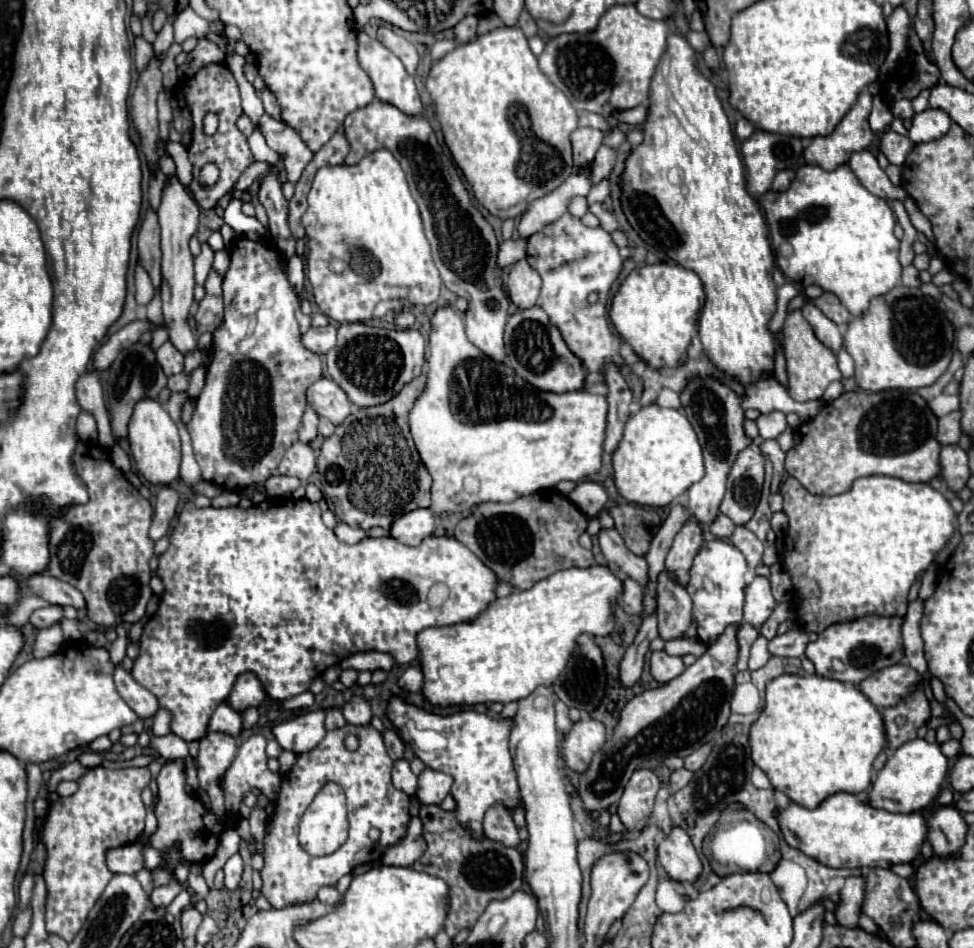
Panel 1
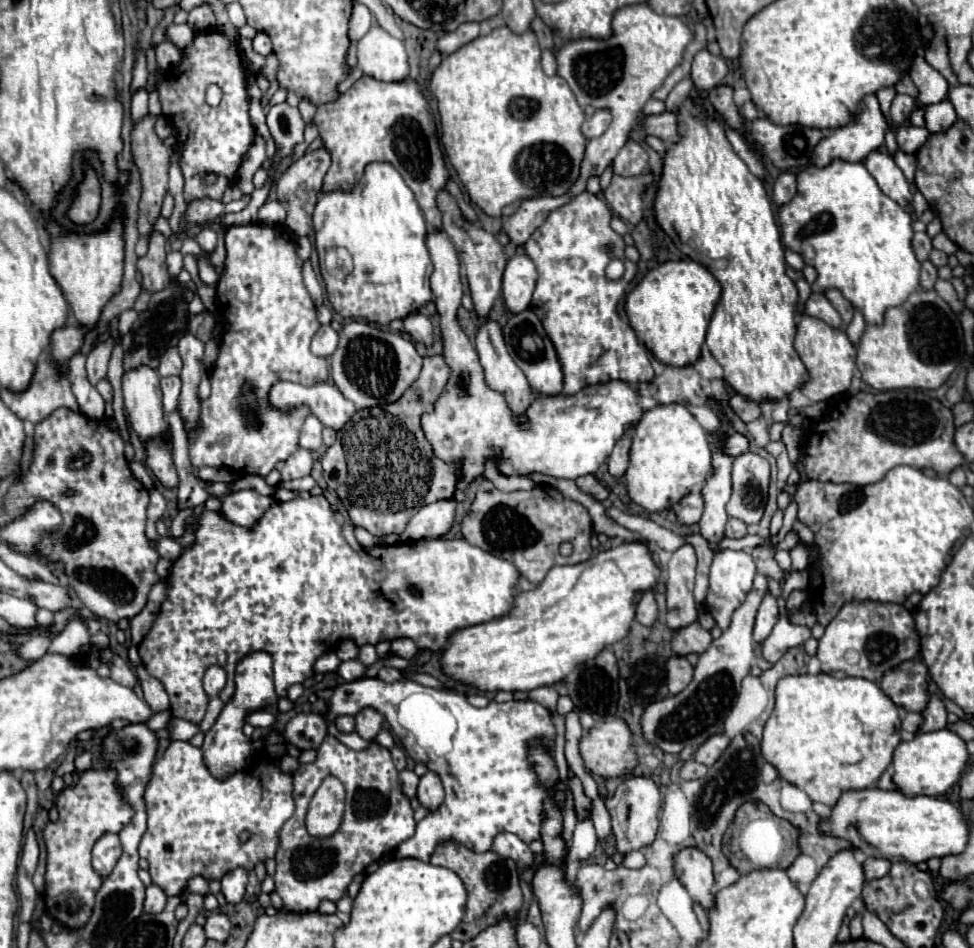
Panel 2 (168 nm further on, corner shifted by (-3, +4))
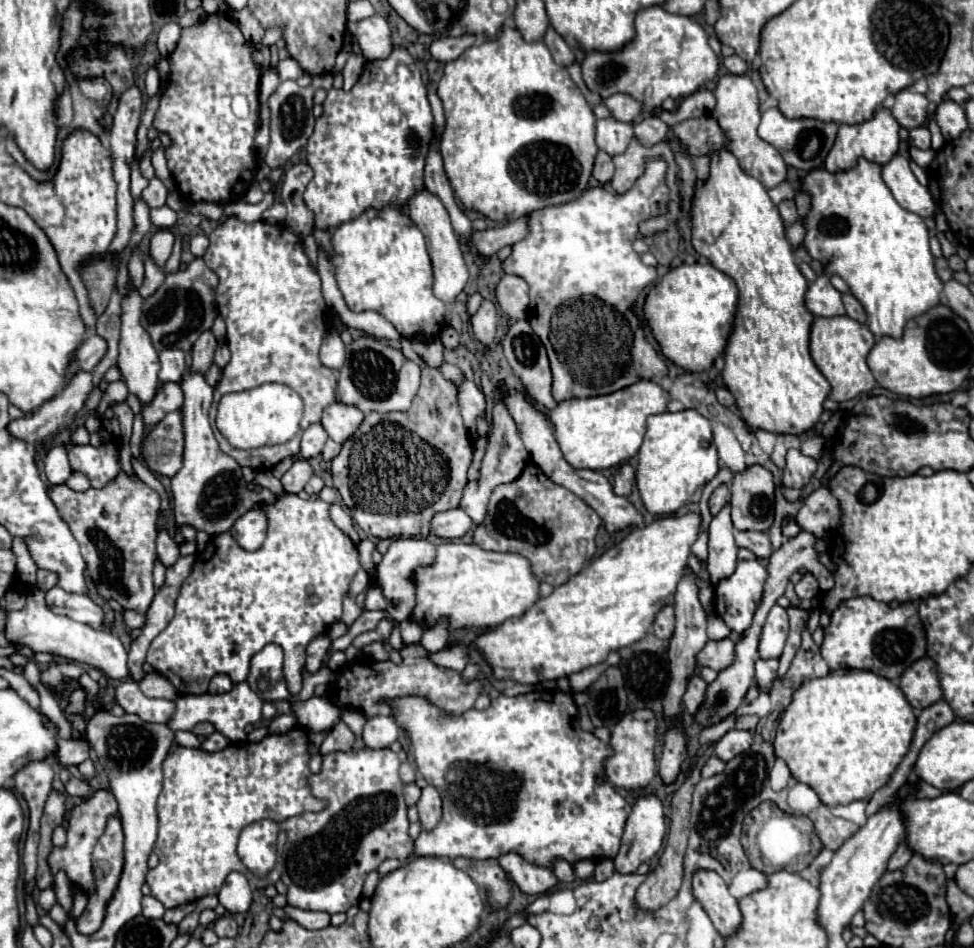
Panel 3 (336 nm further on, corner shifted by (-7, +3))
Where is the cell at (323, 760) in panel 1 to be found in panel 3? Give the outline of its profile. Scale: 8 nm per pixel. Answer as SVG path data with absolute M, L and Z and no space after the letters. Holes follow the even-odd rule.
M359 749L327 753L321 763L321 771L309 777L311 793L317 799L329 801L329 807L319 813L303 813L289 817L279 827L287 833L285 843L285 871L281 881L287 887L287 903L309 911L345 913L351 905L359 903L361 887L367 873L375 871L385 859L405 859L413 851L413 839L409 837L407 805L403 801L403 781L399 779L399 757L391 749Z

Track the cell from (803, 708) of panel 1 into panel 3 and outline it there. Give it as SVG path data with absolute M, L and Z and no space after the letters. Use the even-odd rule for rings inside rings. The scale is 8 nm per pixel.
M839 669L825 677L807 679L791 697L775 735L775 755L783 759L791 775L809 785L821 799L821 803L847 805L857 799L865 799L881 789L899 761L905 757L915 731L915 713L903 691L889 679L873 675L871 671Z

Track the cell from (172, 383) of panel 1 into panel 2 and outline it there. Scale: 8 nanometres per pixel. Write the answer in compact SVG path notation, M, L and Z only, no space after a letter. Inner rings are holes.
M167 376L161 378L161 390L163 390L163 410L165 416L177 408L177 398L181 392L181 380L179 376Z

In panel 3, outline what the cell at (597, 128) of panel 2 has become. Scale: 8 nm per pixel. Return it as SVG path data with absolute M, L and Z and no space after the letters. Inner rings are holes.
M613 95L603 103L611 111L611 117L621 123L633 123L641 115L641 105L635 99L629 99L629 95Z

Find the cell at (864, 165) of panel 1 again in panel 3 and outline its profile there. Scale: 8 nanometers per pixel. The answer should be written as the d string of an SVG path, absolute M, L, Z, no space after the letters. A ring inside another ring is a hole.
M895 155L889 163L885 163L885 167L881 167L881 177L903 209L917 213L919 217L935 215L937 203L933 201L929 189L913 177L907 157Z

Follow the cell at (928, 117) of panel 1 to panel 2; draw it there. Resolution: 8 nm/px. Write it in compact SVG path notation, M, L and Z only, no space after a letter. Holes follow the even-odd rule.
M941 100L937 104L925 106L925 126L931 134L937 134L941 130L949 130L953 122L957 122L957 112L949 100Z

